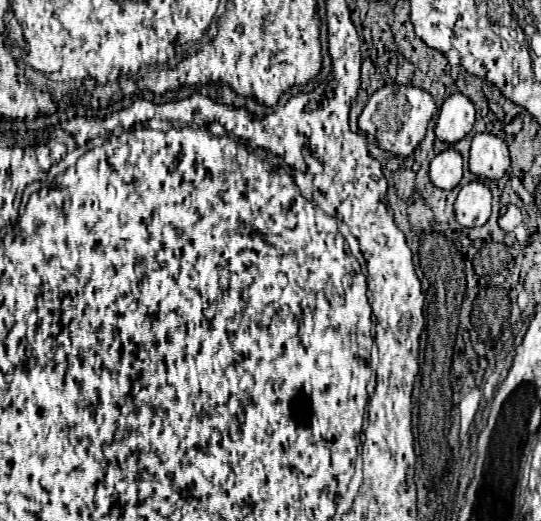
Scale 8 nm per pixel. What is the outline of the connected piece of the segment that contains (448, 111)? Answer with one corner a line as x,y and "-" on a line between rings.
455,93
449,99
445,99
439,111
435,135
445,143
457,143
473,129
473,123
475,123
473,103
465,95

